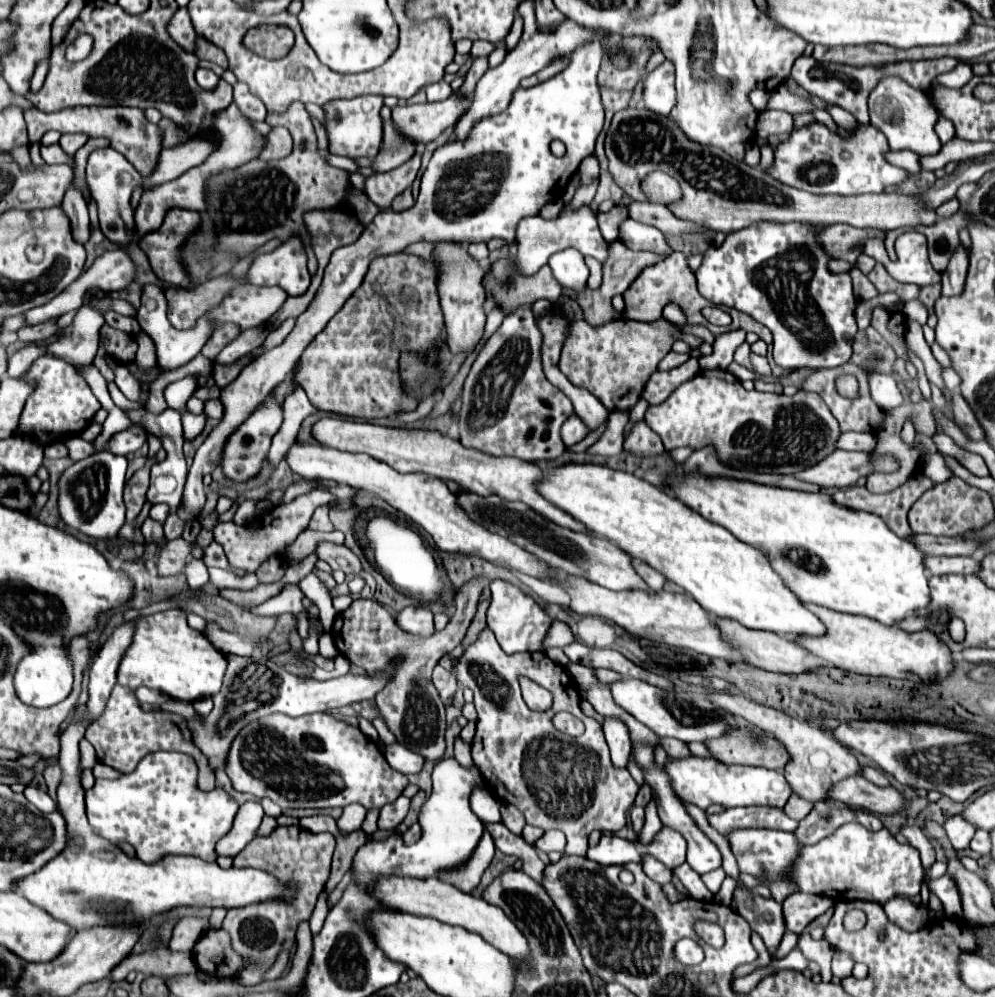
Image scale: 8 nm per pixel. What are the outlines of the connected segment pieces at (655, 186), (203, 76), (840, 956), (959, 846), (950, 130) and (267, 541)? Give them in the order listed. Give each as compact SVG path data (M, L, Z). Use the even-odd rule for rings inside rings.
M662 171L648 173L642 179L642 191L650 203L676 203L682 199L682 189L676 179L670 179L670 175Z
M198 67L198 69L196 69L196 81L198 81L198 85L200 85L202 89L206 89L206 91L212 91L212 89L218 85L220 77L218 77L218 75L216 75L212 69Z
M834 953L834 959L832 959L832 975L838 977L838 979L844 979L852 973L852 967L854 967L854 961L848 957L848 953Z
M960 813L958 815L950 815L944 821L944 825L948 825L948 839L950 839L950 843L952 843L952 847L956 851L966 849L970 845L970 841L972 841L976 829L978 829L974 823L966 821Z
M940 117L940 121L936 123L936 133L938 133L942 143L948 143L954 137L954 125L952 125L952 121Z
M312 491L308 495L300 495L296 497L294 501L290 503L282 503L282 505L276 505L274 511L268 511L264 513L256 523L258 527L256 529L250 529L248 525L236 525L234 521L228 521L228 523L218 523L216 525L216 541L224 547L224 553L228 557L228 563L230 567L234 569L242 569L242 571L248 571L248 573L254 573L264 561L268 561L272 555L278 555L282 557L286 547L290 547L294 543L294 539L304 531L308 529L308 523L312 519L312 513L316 507L324 505L324 503L330 503L334 501L336 497L330 495L328 491Z

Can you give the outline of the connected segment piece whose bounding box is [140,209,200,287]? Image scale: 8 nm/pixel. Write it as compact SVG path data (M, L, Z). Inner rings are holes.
M172 209L168 211L160 229L146 233L140 239L140 247L146 251L150 265L158 279L182 287L190 287L188 275L178 261L180 245L188 237L188 233L198 229L198 213L186 209Z

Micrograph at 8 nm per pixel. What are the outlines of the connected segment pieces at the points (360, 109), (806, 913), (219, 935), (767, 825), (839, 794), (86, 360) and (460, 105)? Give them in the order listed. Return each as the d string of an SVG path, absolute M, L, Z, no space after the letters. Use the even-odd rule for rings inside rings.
M364 95L356 99L346 99L346 101L334 99L322 105L324 115L326 115L330 153L352 157L352 159L374 157L382 145L382 117L380 117L382 107L384 107L382 95Z
M810 893L788 895L782 901L782 915L784 915L786 931L800 935L810 921L814 921L818 915L822 915L832 905L834 901L822 895L810 895Z
M212 929L192 949L200 971L212 973L216 977L236 977L244 967L244 959L230 949L230 937L224 929Z
M730 807L718 815L706 815L708 823L724 837L734 829L778 829L778 831L794 831L798 821L784 817L776 807Z
M854 775L834 783L828 791L828 797L838 799L848 807L856 807L856 809L862 807L876 813L890 813L890 811L900 813L902 809L908 807L908 801L904 799L904 795L894 787L890 785L878 787L866 781L864 777L854 777Z
M82 305L74 317L74 323L66 329L64 337L46 345L46 353L74 367L90 365L98 349L98 335L102 325L104 317L96 309Z
M452 95L440 103L424 103L424 105L404 105L392 109L394 127L416 145L426 145L436 139L446 127L454 127L460 113L464 113L470 97L458 99Z

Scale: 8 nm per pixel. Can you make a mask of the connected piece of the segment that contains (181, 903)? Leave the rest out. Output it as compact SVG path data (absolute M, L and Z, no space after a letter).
M84 705L78 707L74 721L60 737L60 767L62 781L58 787L58 809L66 821L68 845L50 859L38 873L22 877L16 881L14 891L26 897L32 905L38 905L54 919L66 923L72 931L80 931L86 927L109 925L110 921L84 919L84 907L90 897L98 897L102 901L116 901L128 905L128 923L150 927L150 919L158 913L168 913L180 907L192 907L198 911L212 909L240 909L246 905L262 903L262 901L282 901L290 903L296 895L292 883L284 883L276 879L272 873L252 867L230 867L222 869L216 861L202 861L200 857L176 857L166 855L156 863L144 863L138 857L128 857L122 849L114 847L104 837L92 833L86 809L84 809L84 789L80 785L80 751L78 741L84 737L86 725L80 727L80 717L84 717Z

